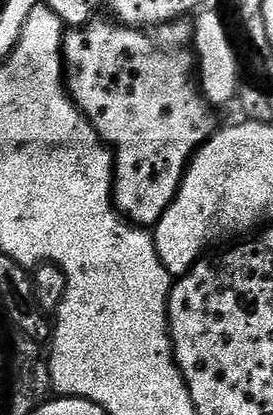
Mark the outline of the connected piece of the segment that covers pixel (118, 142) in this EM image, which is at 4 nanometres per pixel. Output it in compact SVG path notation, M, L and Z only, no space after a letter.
M94 19L65 35L63 65L67 70L68 92L77 108L88 117L97 136L115 154L113 204L126 221L138 227L156 226L175 199L193 154L219 125L213 114L216 112L195 88L191 72L195 65L192 44L193 25L185 19L156 26L152 31L135 29L112 19Z

